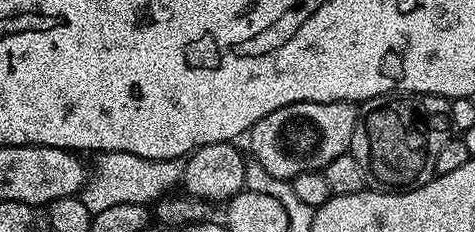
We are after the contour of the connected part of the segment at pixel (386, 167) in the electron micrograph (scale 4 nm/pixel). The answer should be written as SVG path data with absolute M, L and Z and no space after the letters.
M379 95L359 104L350 153L366 169L373 188L410 191L426 185L436 175L434 161L446 145L451 127L450 102L443 95Z

